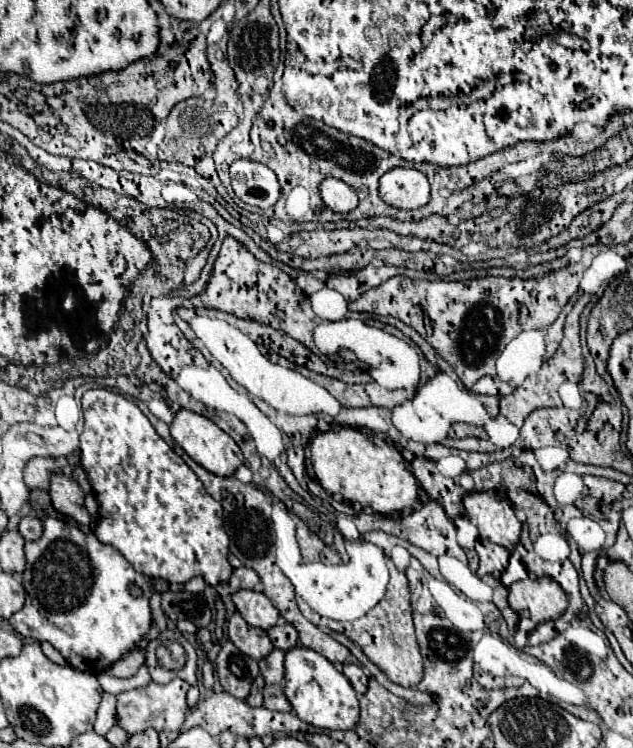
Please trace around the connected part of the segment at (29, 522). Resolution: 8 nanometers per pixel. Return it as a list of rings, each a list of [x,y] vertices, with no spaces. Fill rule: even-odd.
[[[23,517],[21,523],[19,523],[19,533],[23,535],[25,541],[35,541],[41,537],[43,533],[43,527],[41,527],[41,521],[37,517]]]

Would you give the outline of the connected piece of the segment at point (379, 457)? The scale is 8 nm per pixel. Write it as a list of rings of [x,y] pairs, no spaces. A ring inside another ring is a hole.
[[[341,427],[313,437],[309,451],[321,487],[329,493],[341,493],[345,501],[361,503],[383,515],[411,509],[419,501],[419,483],[411,467],[393,445],[379,437],[365,435],[353,427]]]

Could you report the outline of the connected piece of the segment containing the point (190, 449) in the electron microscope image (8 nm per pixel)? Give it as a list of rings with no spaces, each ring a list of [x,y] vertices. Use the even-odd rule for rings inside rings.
[[[181,409],[177,411],[173,423],[171,423],[171,437],[175,439],[177,445],[181,445],[185,449],[185,453],[197,461],[199,465],[203,465],[207,471],[219,475],[219,477],[229,477],[237,471],[239,465],[243,465],[243,454],[235,441],[223,431],[219,429],[213,421],[209,421],[207,417],[189,411],[189,409]]]

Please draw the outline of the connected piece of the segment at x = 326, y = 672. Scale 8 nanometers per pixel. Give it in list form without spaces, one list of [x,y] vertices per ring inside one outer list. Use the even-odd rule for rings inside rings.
[[[293,647],[285,651],[285,697],[297,717],[319,729],[353,729],[359,721],[357,695],[343,673],[329,659],[309,647]]]

